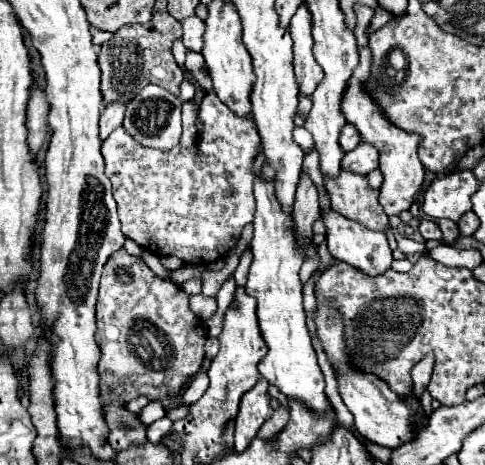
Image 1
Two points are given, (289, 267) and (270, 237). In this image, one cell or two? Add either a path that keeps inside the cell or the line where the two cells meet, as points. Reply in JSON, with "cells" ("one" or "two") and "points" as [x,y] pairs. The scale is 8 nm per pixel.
{"cells":"one","points":[[280,252]]}

